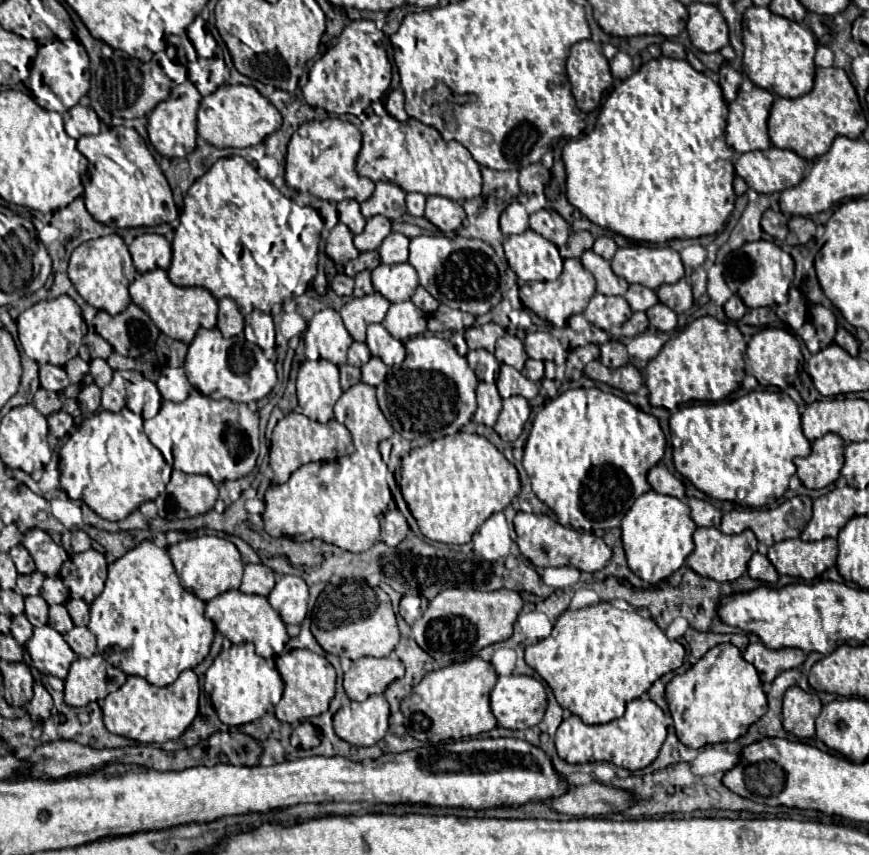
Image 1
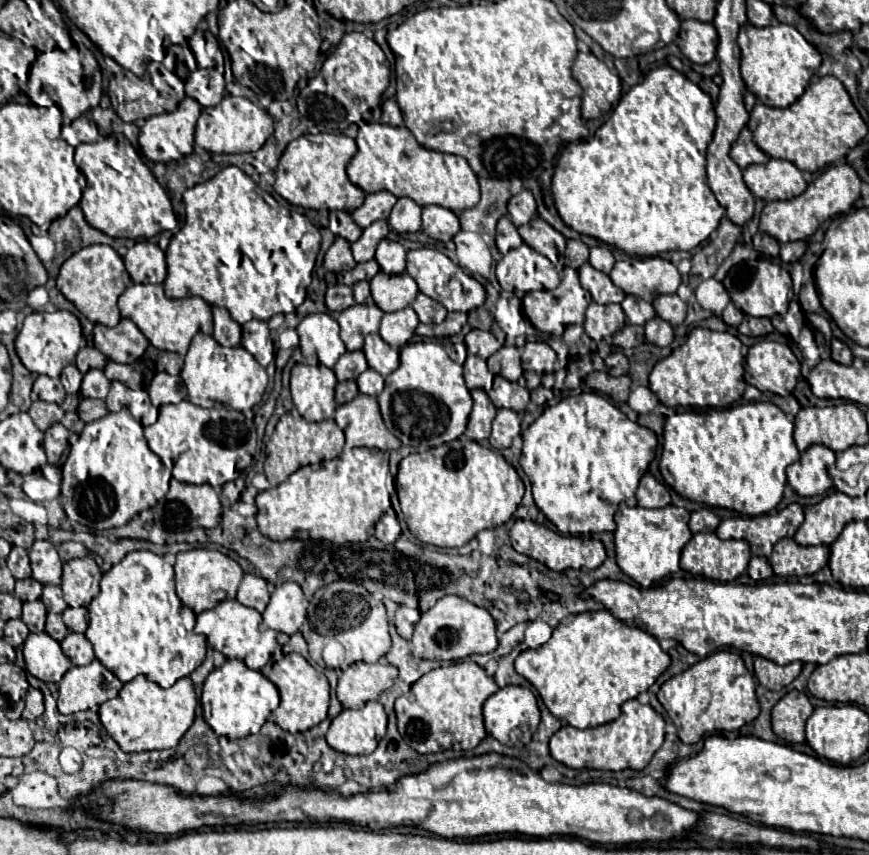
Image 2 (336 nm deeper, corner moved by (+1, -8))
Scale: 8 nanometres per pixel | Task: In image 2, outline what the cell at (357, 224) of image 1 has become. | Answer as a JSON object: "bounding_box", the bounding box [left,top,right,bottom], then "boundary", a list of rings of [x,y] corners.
{"bounding_box":[330,210,362,244],"boundary":[[[334,210],[330,212],[330,226],[334,236],[340,236],[344,240],[348,240],[350,244],[356,242],[362,234],[362,228],[352,220],[352,216],[348,212],[342,212],[342,210]]]}

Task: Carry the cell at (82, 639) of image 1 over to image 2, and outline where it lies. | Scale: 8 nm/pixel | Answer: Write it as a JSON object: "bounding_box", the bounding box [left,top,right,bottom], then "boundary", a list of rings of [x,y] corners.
{"bounding_box":[60,634,94,666],"boundary":[[[68,634],[62,642],[60,642],[64,654],[72,660],[72,664],[76,666],[86,666],[94,660],[94,648],[88,642],[88,638],[84,634]]]}

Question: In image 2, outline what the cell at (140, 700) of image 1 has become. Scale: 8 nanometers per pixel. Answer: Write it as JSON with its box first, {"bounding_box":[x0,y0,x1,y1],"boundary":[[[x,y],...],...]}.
{"bounding_box":[100,676,196,752],"boundary":[[[136,676],[122,686],[116,698],[106,700],[100,706],[100,722],[124,752],[166,750],[174,748],[184,732],[192,726],[194,710],[196,694],[190,678],[182,678],[172,688],[164,690],[146,676]]]}

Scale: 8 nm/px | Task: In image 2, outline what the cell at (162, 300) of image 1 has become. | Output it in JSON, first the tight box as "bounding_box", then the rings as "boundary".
{"bounding_box":[118,284,212,356],"boundary":[[[132,284],[124,290],[124,294],[118,298],[118,308],[122,318],[132,320],[140,332],[148,338],[148,342],[160,350],[178,352],[184,356],[188,352],[190,340],[196,332],[212,334],[212,310],[210,306],[198,298],[182,298],[182,300],[170,300],[164,296],[164,288],[160,284]]]}

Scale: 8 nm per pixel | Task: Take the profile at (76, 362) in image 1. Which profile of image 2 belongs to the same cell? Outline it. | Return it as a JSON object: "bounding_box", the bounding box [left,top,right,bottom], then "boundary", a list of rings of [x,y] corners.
{"bounding_box":[62,364,82,394],"boundary":[[[70,364],[62,370],[62,384],[68,394],[78,394],[80,384],[82,384],[82,374],[74,364]]]}

